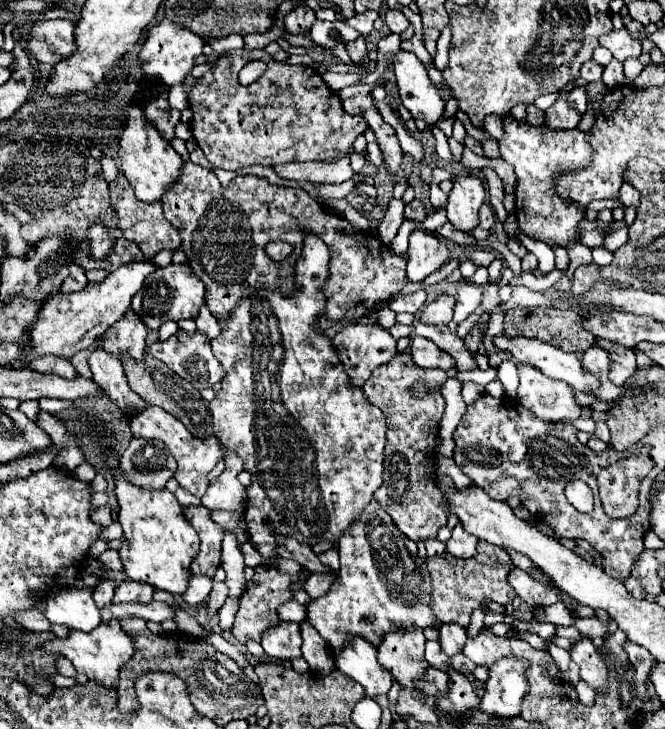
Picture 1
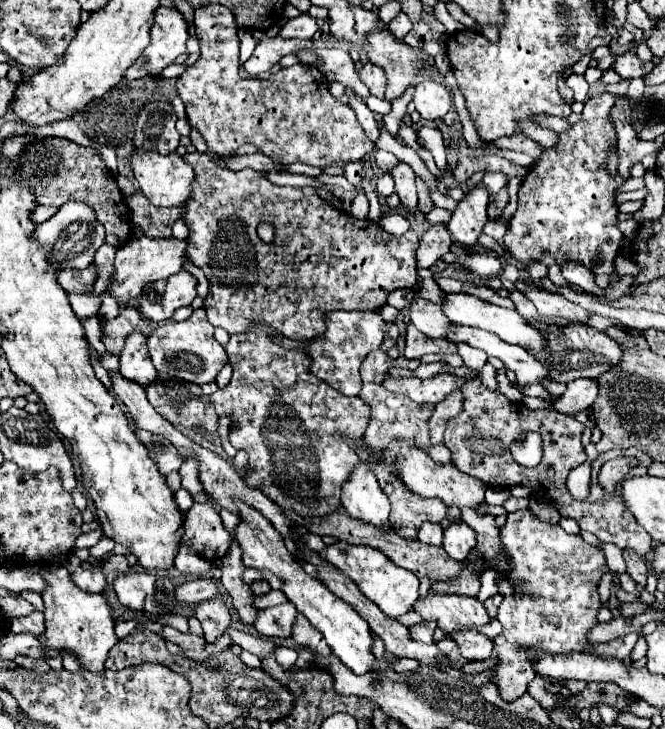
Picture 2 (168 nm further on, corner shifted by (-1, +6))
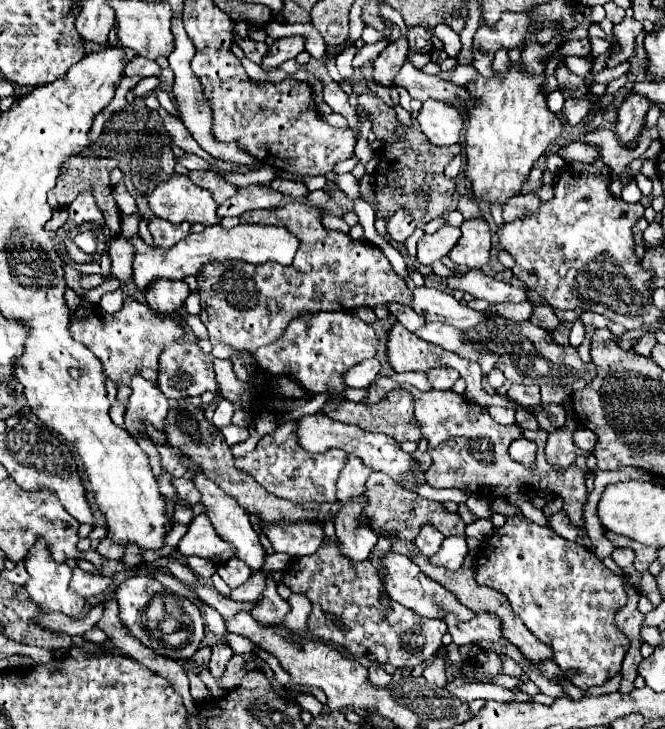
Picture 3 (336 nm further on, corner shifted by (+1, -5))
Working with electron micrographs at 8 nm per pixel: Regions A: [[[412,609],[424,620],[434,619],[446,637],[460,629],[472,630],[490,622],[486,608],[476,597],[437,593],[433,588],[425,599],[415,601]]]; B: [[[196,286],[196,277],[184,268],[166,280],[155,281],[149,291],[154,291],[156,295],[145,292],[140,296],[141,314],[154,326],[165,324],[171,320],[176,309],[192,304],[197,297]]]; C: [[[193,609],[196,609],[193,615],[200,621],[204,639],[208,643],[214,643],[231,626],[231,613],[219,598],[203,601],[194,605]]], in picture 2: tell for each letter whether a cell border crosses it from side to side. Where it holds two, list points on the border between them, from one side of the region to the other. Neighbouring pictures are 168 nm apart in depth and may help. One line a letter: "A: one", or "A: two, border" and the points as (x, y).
A: one
B: one
C: one

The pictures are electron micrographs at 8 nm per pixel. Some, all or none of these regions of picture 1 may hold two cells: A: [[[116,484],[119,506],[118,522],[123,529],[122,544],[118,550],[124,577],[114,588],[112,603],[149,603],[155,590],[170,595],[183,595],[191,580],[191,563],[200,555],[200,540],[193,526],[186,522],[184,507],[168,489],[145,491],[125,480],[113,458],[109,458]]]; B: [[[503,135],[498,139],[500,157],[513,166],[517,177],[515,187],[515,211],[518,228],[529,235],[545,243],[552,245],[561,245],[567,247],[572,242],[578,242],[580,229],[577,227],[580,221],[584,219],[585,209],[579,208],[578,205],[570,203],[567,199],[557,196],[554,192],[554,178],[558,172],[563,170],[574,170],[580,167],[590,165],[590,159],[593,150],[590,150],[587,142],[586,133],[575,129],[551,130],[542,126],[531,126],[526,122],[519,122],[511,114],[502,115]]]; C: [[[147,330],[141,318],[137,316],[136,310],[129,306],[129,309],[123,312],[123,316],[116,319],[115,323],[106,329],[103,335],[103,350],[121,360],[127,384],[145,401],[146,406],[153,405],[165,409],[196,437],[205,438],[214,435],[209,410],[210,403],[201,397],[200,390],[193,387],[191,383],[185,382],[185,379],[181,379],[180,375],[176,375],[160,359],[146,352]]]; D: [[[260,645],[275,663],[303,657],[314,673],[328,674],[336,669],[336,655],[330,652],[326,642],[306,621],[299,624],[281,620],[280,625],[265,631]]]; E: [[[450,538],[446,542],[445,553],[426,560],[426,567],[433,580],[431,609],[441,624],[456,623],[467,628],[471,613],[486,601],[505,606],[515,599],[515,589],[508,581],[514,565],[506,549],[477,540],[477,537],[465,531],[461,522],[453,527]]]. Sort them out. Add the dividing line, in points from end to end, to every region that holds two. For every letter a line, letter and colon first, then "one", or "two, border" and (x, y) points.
A: two, border (124, 577), (147, 582), (155, 589)
B: one
C: two, border (145, 351), (141, 360), (132, 358), (128, 354), (125, 354), (121, 359)
D: two, border (300, 624), (302, 639), (300, 653), (302, 656)
E: two, border (479, 540), (476, 546), (476, 553), (468, 558), (454, 556), (448, 551), (446, 552)

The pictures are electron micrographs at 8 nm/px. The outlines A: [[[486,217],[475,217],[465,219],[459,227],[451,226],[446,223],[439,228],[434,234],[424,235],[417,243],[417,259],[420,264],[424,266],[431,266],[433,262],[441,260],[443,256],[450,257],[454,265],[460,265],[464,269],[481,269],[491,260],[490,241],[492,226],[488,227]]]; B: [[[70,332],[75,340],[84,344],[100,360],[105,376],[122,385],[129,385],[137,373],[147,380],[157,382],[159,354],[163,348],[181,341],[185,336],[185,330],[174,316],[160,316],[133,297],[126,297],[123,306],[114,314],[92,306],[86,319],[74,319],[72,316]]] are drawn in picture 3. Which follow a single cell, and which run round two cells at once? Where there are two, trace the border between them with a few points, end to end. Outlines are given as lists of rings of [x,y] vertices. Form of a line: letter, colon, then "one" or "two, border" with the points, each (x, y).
A: two, border (459, 227), (459, 238), (447, 255)
B: one

